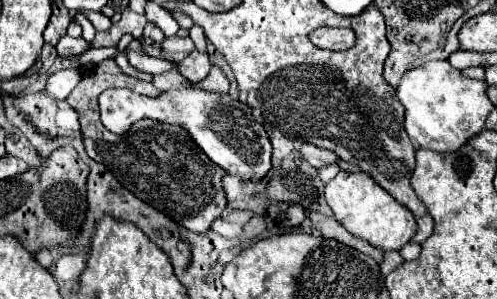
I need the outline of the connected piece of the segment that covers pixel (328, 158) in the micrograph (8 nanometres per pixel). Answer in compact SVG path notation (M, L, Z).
M303 143L301 145L301 149L299 149L299 153L301 153L301 157L305 159L305 161L309 161L313 167L325 167L325 165L329 165L329 163L335 163L339 157L335 155L335 153L331 153L331 151L327 151L327 149L319 149L319 147L315 147L315 145L311 145L311 143Z

